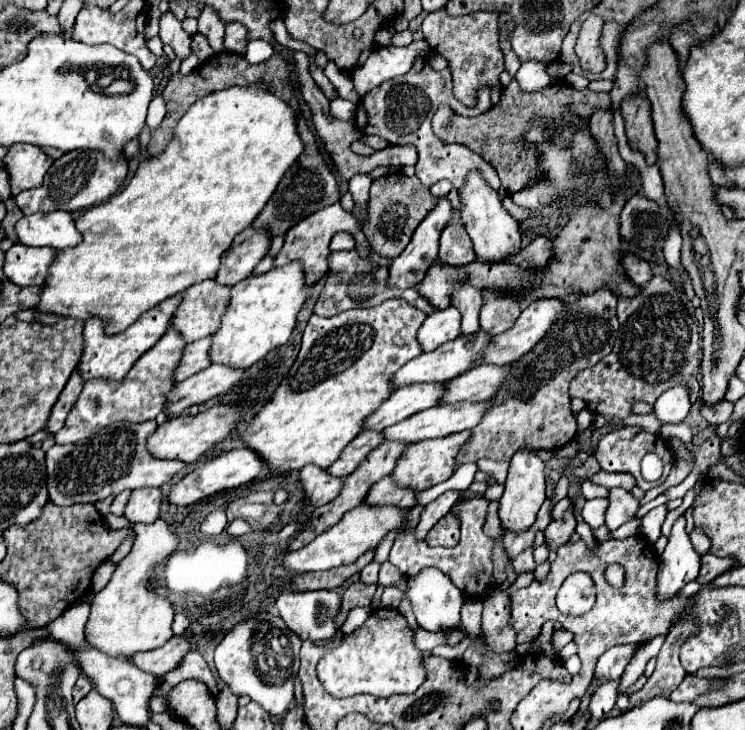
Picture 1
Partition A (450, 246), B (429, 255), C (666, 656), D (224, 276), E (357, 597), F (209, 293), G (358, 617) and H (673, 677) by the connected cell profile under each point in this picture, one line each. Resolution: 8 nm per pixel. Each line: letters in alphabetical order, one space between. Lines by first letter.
A
B
C H
D
E
F
G

